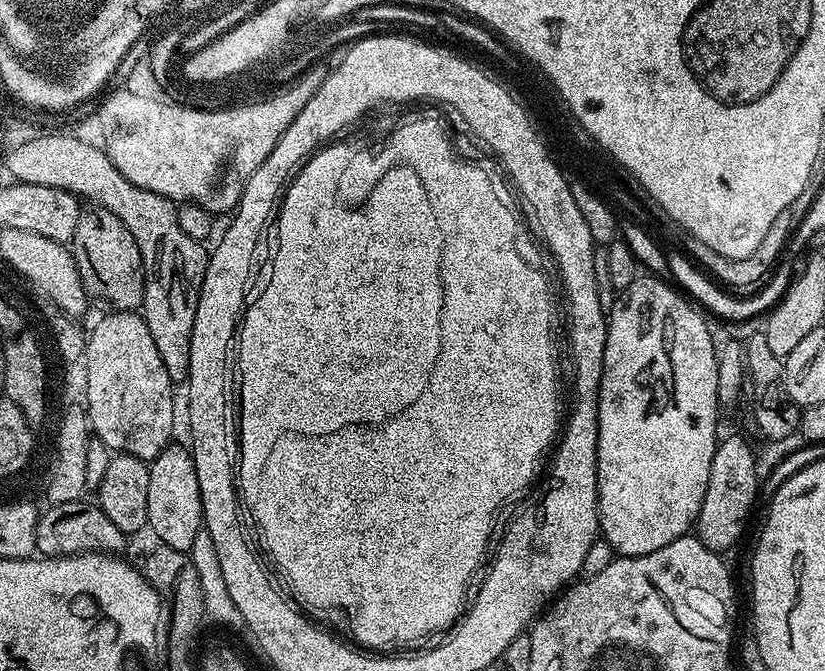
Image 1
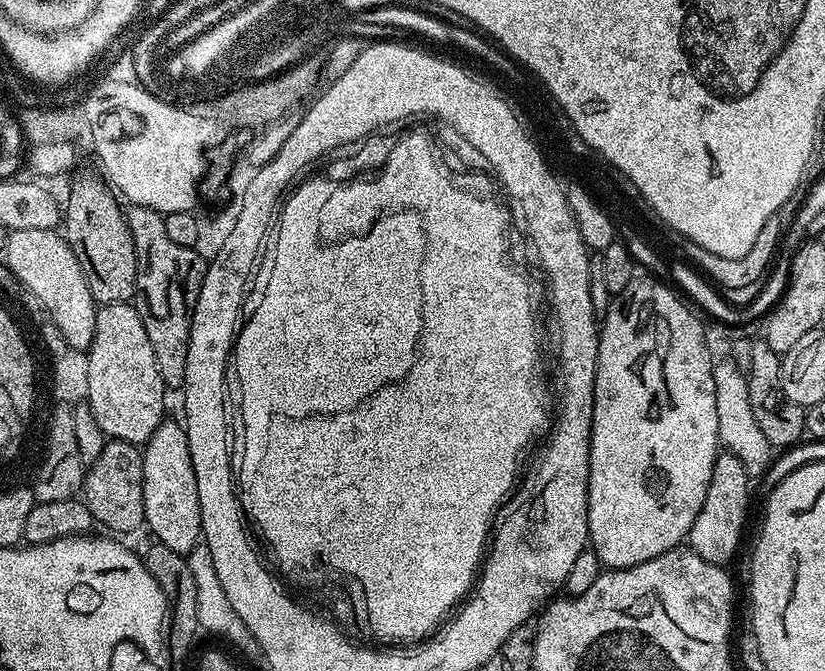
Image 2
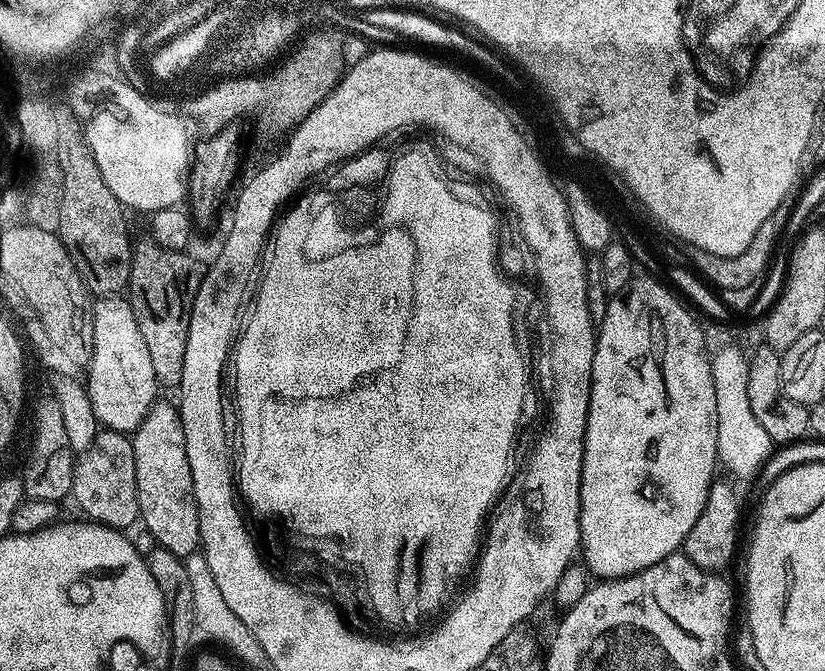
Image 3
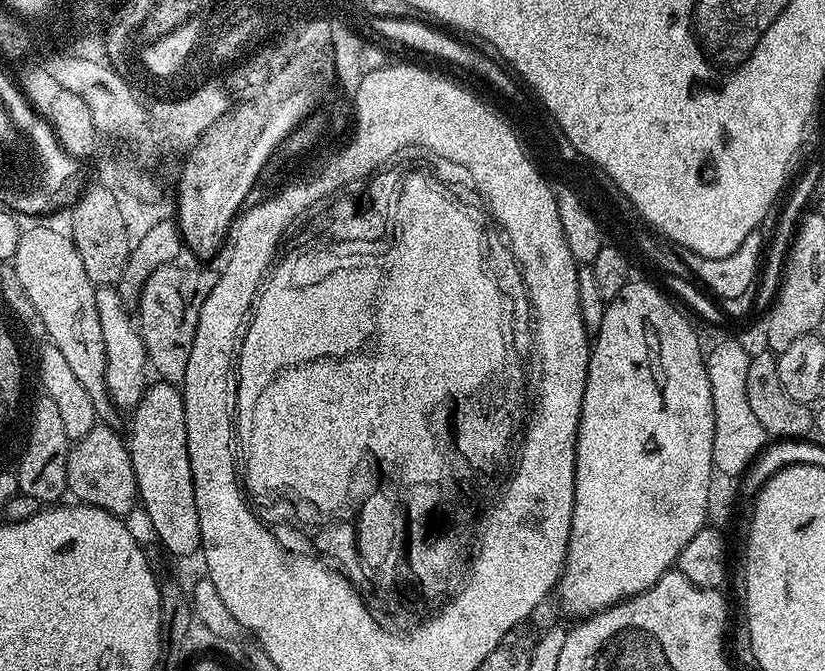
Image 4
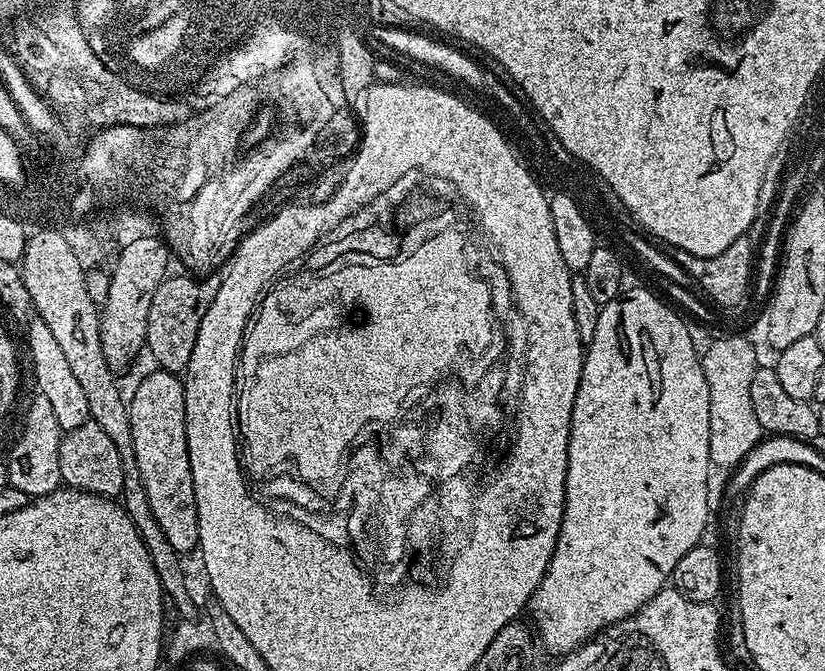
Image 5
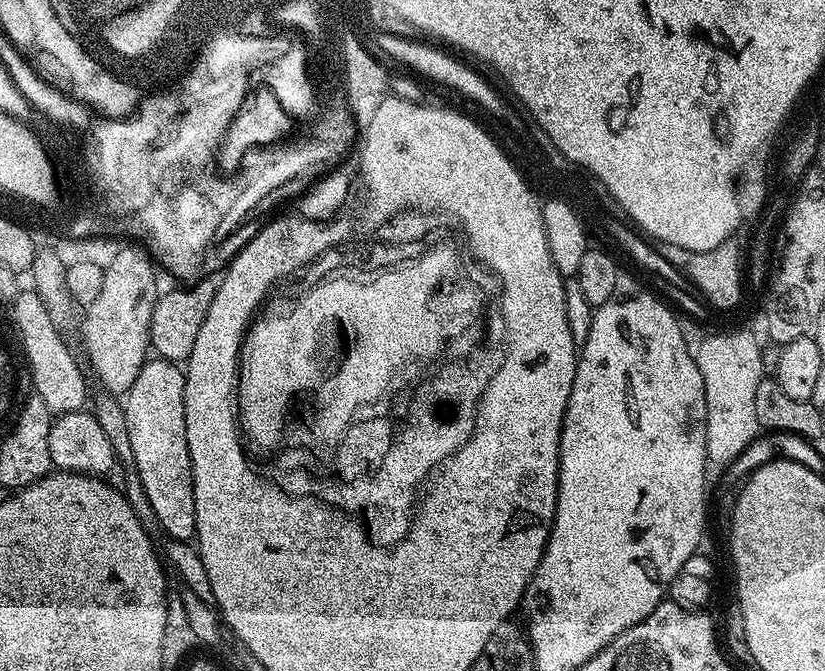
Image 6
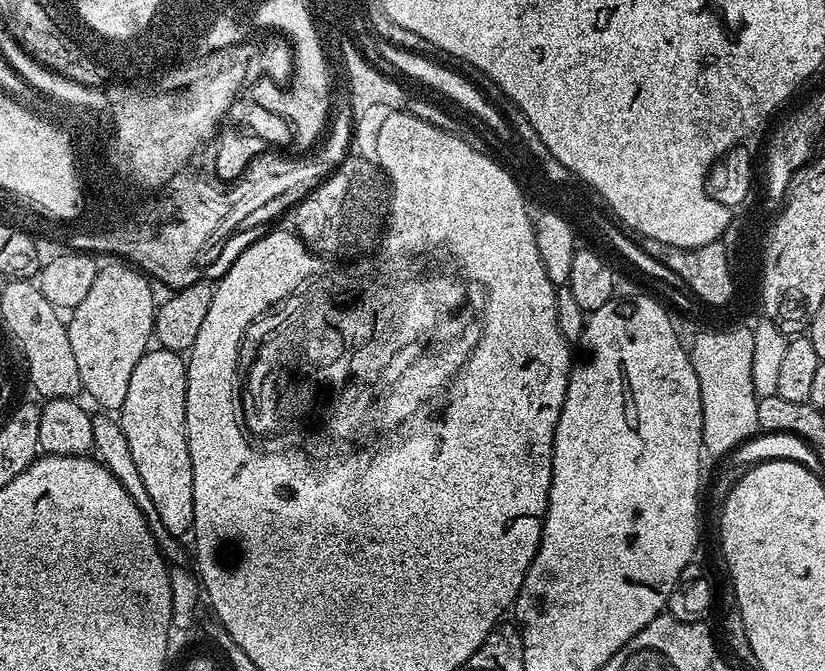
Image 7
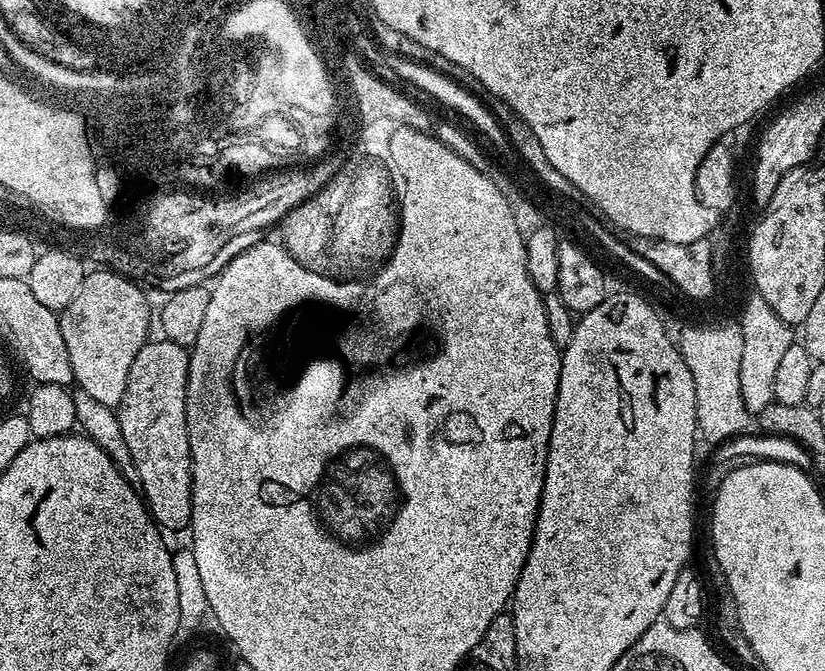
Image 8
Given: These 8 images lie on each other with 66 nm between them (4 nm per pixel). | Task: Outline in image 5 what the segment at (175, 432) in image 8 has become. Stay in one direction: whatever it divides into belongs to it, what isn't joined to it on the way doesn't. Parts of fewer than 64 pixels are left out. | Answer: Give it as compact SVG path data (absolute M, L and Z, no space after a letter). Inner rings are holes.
M152 370L136 384L136 389L127 397L130 430L133 431L134 456L142 486L153 510L159 529L166 534L167 541L179 554L195 553L200 547L198 538L198 502L194 498L194 478L190 470L190 454L186 442L186 398L183 379L175 372Z

